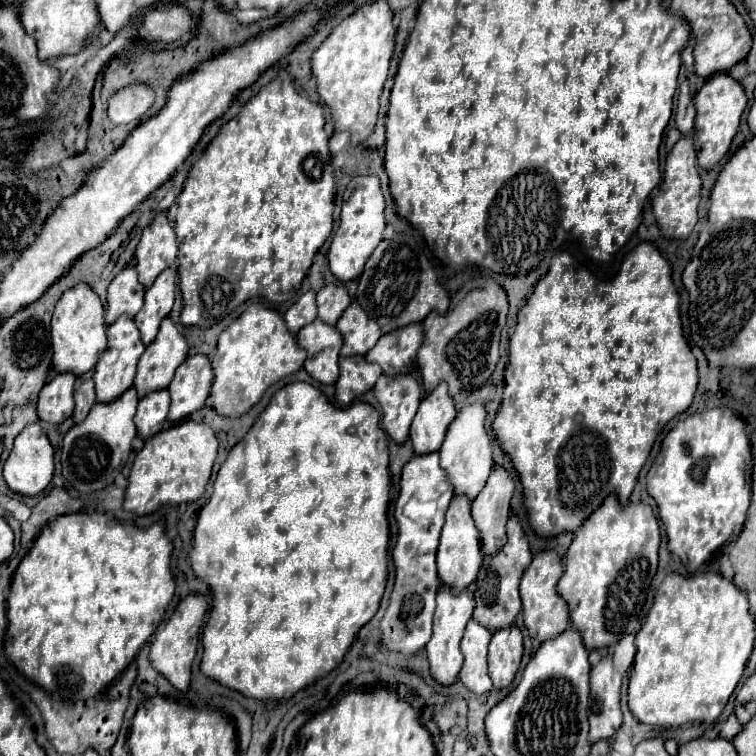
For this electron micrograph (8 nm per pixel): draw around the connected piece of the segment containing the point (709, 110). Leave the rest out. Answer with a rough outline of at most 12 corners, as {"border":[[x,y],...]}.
{"border":[[726,73],[694,95],[694,147],[710,171],[730,149],[746,109]]}

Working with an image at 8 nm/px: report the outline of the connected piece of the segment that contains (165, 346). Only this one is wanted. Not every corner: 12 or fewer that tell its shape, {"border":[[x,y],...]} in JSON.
{"border":[[170,317],[138,361],[138,397],[170,385],[188,343]]}

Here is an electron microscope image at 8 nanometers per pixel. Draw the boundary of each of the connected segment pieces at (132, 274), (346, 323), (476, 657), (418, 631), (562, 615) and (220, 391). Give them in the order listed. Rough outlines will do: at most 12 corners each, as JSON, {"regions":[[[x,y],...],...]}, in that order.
{"regions":[[[128,265],[108,287],[106,323],[134,317],[144,303],[144,287]],[[358,307],[342,313],[340,355],[366,355],[382,337],[380,327]],[[480,623],[466,625],[460,649],[460,681],[484,695],[488,677],[488,643],[492,633]],[[414,455],[394,505],[394,589],[380,623],[404,657],[432,635],[436,549],[454,489]],[[538,553],[520,595],[524,627],[540,643],[568,629],[556,585],[562,559]],[[254,303],[218,339],[210,405],[242,417],[306,351]]]}

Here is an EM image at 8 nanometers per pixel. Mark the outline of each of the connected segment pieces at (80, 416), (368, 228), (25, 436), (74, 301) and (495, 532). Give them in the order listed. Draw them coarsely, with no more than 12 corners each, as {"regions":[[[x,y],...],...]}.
{"regions":[[[94,381],[74,389],[74,423],[82,423],[96,403]],[[374,175],[352,179],[328,267],[362,275],[382,241],[384,197]],[[38,423],[14,441],[6,485],[42,493],[54,475],[54,449]],[[86,283],[52,317],[54,371],[88,373],[106,349],[104,307]],[[494,467],[472,519],[482,553],[496,555],[506,543],[514,483]]]}

